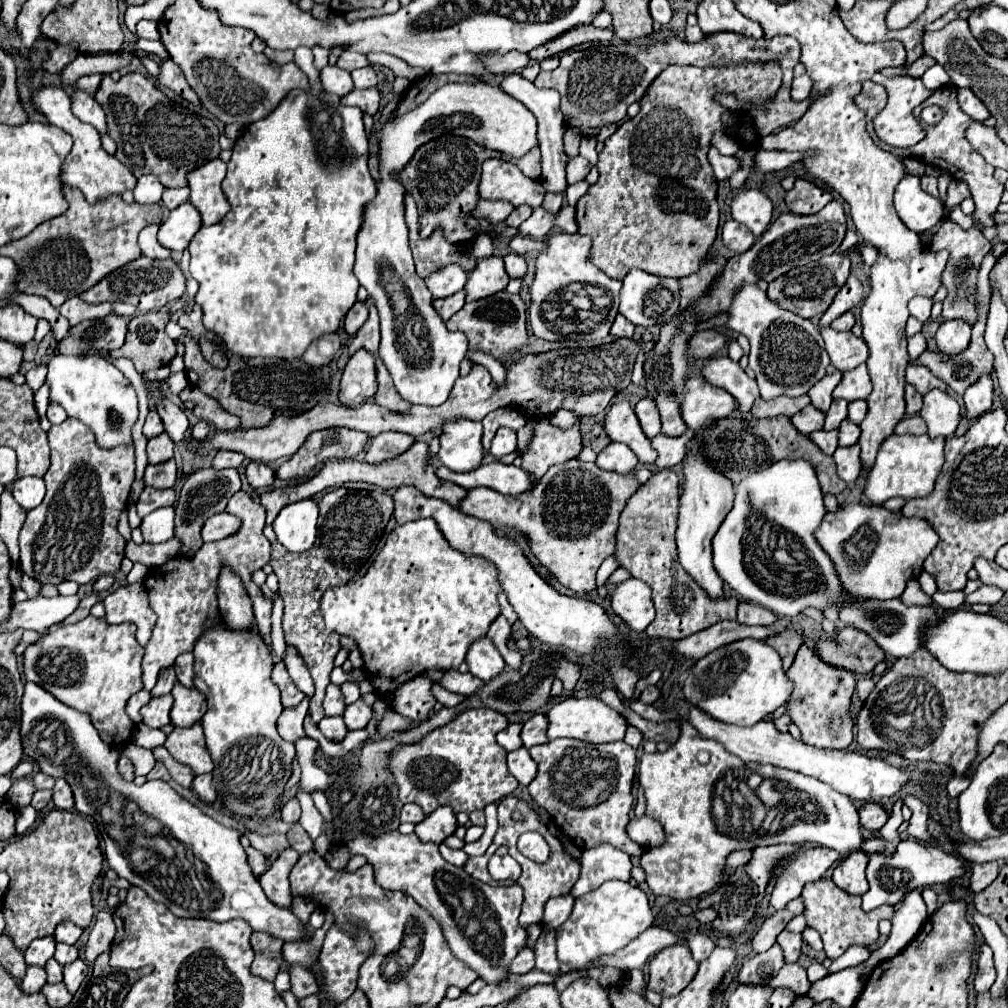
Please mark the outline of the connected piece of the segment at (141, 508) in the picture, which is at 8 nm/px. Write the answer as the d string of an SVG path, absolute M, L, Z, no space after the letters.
M145 486L139 500L137 500L137 514L139 518L145 518L147 514L151 514L153 510L161 508L161 506L173 506L177 500L175 490L155 490Z

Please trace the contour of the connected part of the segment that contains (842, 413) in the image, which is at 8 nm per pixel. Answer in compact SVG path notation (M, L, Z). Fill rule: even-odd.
M833 400L827 416L825 416L825 430L835 430L847 418L847 400Z

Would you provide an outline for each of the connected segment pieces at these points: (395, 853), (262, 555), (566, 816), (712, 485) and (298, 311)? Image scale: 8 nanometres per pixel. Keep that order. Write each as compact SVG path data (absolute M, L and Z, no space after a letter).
M399 830L385 832L383 836L369 838L369 836L355 836L355 832L343 832L343 844L353 854L363 854L369 864L375 868L375 882L385 890L401 890L415 898L417 904L421 904L441 926L445 940L451 948L451 952L463 960L469 968L473 968L479 978L483 978L487 984L505 984L509 976L509 964L517 956L519 950L527 946L527 930L519 926L519 910L523 902L523 888L519 884L511 886L491 886L483 884L475 878L471 878L463 868L451 866L443 860L437 846L433 842L421 842L415 834L403 836Z
M239 490L231 496L227 504L227 512L241 520L241 528L217 542L203 544L195 556L177 556L163 566L157 566L145 578L145 588L149 594L151 610L157 614L157 626L153 630L153 638L145 648L143 656L143 688L153 690L157 676L163 668L175 664L175 658L185 652L193 652L195 642L199 636L209 630L211 626L219 624L219 602L217 602L217 580L223 566L229 566L243 582L255 610L257 630L261 638L269 638L271 634L271 610L273 602L263 596L261 588L253 584L251 576L255 570L261 570L265 564L271 562L271 542L263 536L265 526L265 510L261 504L253 502L253 498Z
M559 738L539 744L529 750L539 764L535 780L529 784L529 794L539 808L547 810L557 828L571 838L571 842L585 850L603 842L627 852L629 856L641 856L643 848L635 844L627 834L629 812L633 808L633 780L637 750L619 742L591 744L573 738Z
M693 440L687 444L687 456L683 460L683 492L679 500L679 528L677 528L677 548L679 562L693 576L693 580L707 592L709 598L723 598L723 580L717 576L713 560L711 560L711 540L731 510L735 486L725 476L719 476L699 454Z
M297 48L295 50L295 64L309 76L313 90L309 94L303 92L303 90L289 92L271 116L245 126L245 130L241 132L239 140L233 146L233 156L229 160L227 176L223 180L223 192L225 192L227 200L231 202L231 212L219 224L203 226L193 236L193 240L189 244L191 276L199 282L199 292L195 296L195 302L203 310L203 326L219 338L219 344L225 346L225 350L229 350L233 354L239 354L243 358L257 358L257 356L261 356L261 358L285 358L285 360L301 358L303 352L309 348L309 344L313 340L317 340L319 336L323 336L327 332L337 332L345 314L357 302L359 282L353 274L355 238L361 230L363 212L367 208L367 202L371 202L377 196L377 186L375 186L375 180L371 178L369 166L367 166L369 148L367 148L367 136L365 136L363 120L361 120L363 112L359 108L341 106L337 96L331 96L331 94L323 92L323 88L319 84L319 72L313 66L311 48Z

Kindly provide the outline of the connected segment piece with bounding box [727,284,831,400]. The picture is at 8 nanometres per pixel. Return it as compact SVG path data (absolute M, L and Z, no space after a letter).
M745 284L727 310L729 322L727 328L743 334L751 342L749 368L755 372L755 380L761 390L761 398L771 400L777 396L803 396L811 390L815 382L825 376L829 354L825 350L823 336L819 328L805 318L783 310L779 304L767 298L757 284Z

